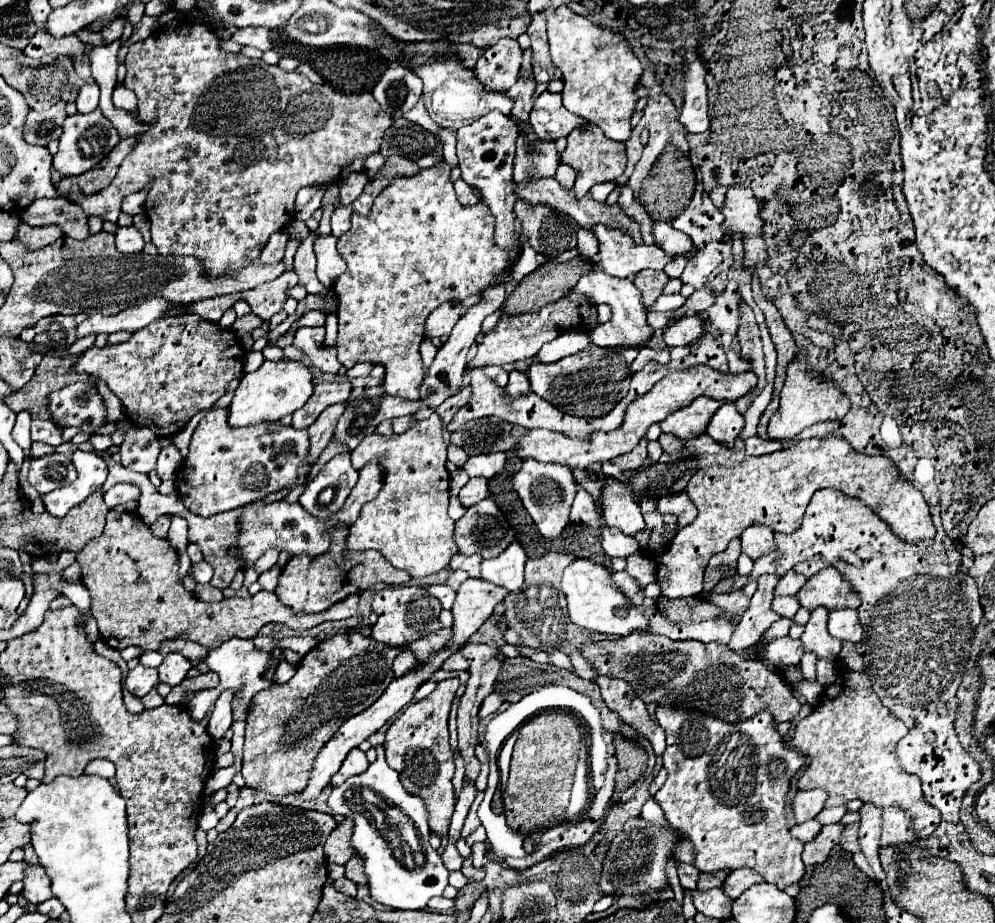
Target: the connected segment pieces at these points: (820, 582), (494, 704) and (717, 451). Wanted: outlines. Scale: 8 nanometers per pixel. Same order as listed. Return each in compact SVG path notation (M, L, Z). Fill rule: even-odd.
M827 567L817 575L809 577L795 597L799 599L801 607L809 611L817 607L827 607L829 611L841 607L849 607L849 609L859 607L857 595L853 595L853 589L849 587L849 583L845 583L845 577L839 575L837 569L833 567Z
M493 693L487 696L483 705L481 705L481 711L479 711L479 717L487 717L487 715L491 715L491 713L495 713L499 707L503 704L503 697L499 695L499 693Z
M661 433L657 441L663 453L695 453L699 463L697 473L693 473L685 487L687 497L697 507L697 519L683 527L657 563L657 583L661 585L661 595L667 599L699 595L703 589L703 571L711 555L725 551L727 543L741 537L749 525L765 525L775 533L791 533L797 529L811 495L825 487L859 499L909 545L931 541L935 535L929 507L921 491L901 479L895 463L887 457L855 453L841 437L807 439L789 449L759 457L749 457L743 451L743 441L727 447L711 441L707 435L681 443L673 435Z

